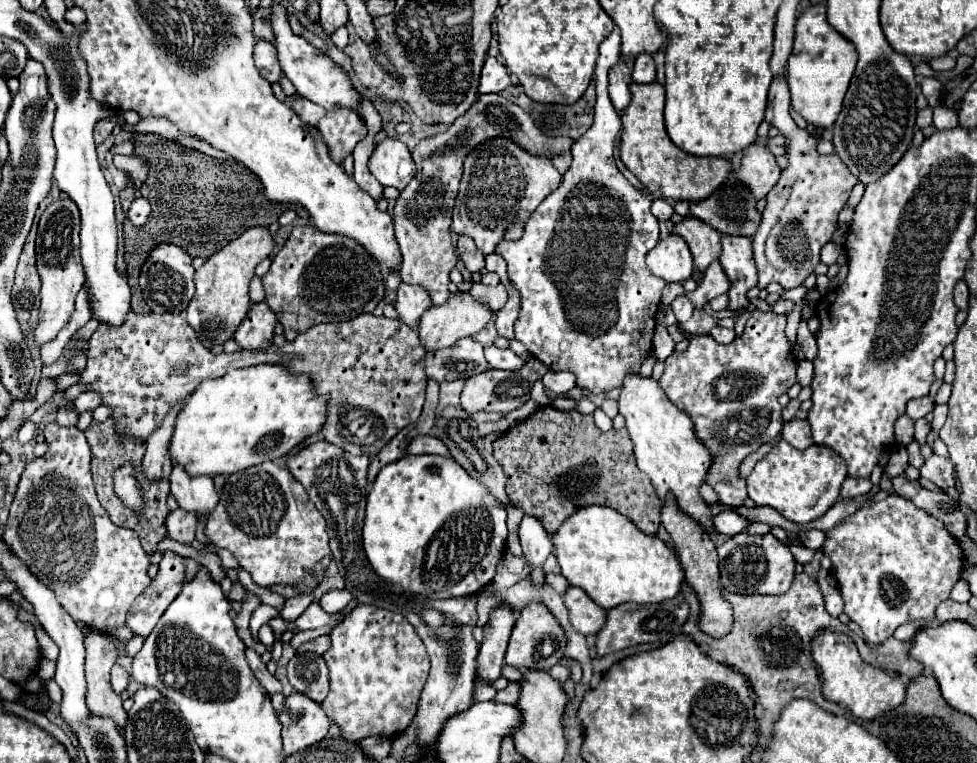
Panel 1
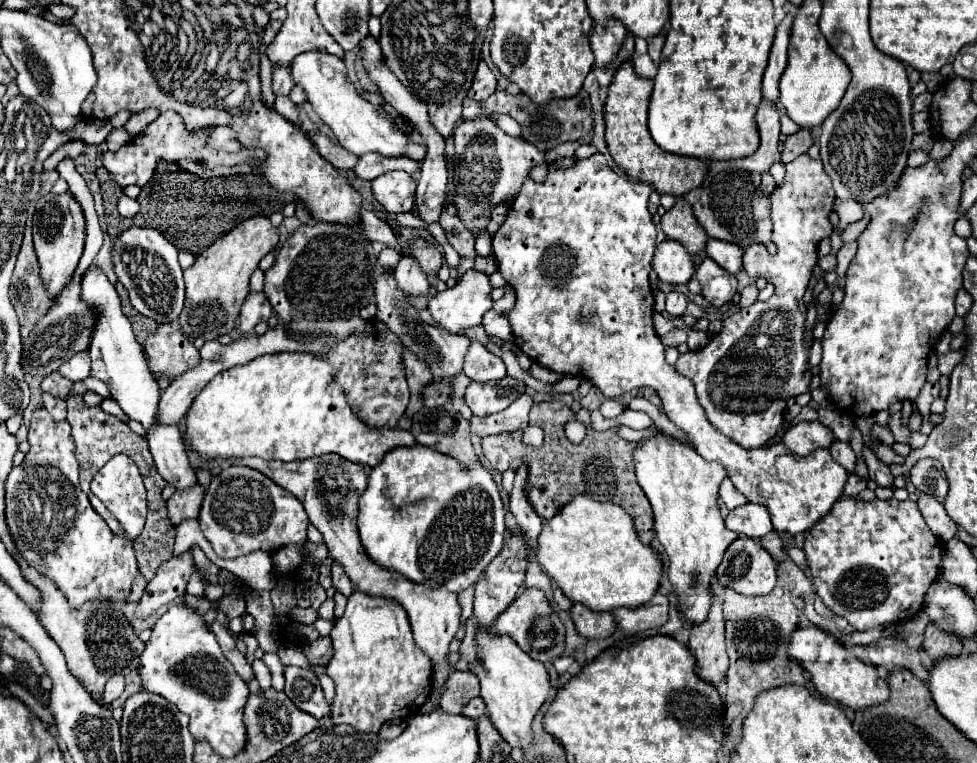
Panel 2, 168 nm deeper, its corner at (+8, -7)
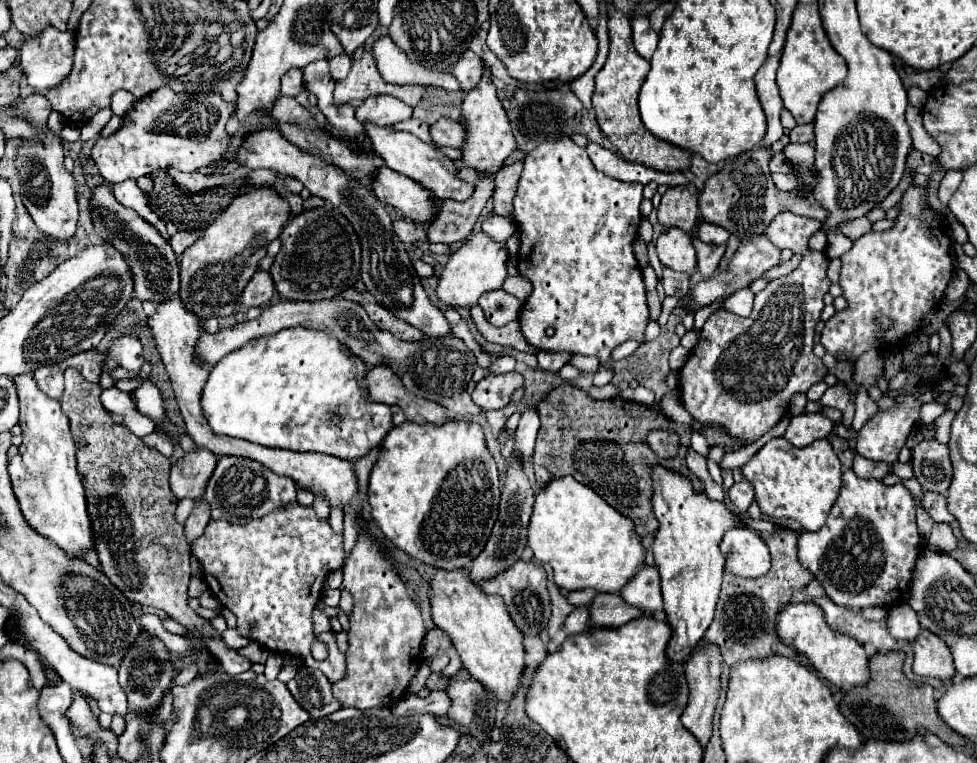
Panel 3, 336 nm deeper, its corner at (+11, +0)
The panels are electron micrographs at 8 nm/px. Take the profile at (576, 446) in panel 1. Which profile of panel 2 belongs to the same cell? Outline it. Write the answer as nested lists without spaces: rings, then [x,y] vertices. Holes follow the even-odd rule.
[[[560,400],[534,404],[530,412],[530,426],[540,426],[544,430],[542,448],[538,450],[526,448],[520,442],[522,430],[516,430],[508,434],[482,438],[482,450],[484,450],[484,456],[490,460],[492,468],[498,470],[500,474],[504,474],[508,468],[518,470],[522,462],[528,464],[526,498],[542,520],[550,520],[576,494],[584,494],[594,500],[620,504],[632,516],[638,538],[644,544],[650,544],[650,540],[654,538],[654,516],[652,516],[650,502],[644,496],[644,492],[638,488],[638,482],[634,476],[634,462],[632,462],[632,450],[636,446],[634,442],[622,440],[616,434],[616,428],[610,428],[606,432],[594,432],[590,428],[588,410],[582,408],[580,412],[572,412]],[[570,420],[580,420],[586,426],[586,438],[580,444],[572,444],[564,434],[564,426]]]

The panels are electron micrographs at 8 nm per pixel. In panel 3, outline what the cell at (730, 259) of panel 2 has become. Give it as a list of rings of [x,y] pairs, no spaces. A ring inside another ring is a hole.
[[[703,221],[703,223],[699,223],[697,237],[699,237],[703,243],[721,245],[721,243],[727,243],[727,239],[729,239],[729,233],[727,233],[723,227],[719,227],[719,225],[711,225],[711,223]]]

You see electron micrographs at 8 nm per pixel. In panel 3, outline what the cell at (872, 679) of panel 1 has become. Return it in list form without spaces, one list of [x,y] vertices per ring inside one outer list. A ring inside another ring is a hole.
[[[815,603],[785,605],[777,613],[777,635],[781,637],[781,641],[785,641],[785,645],[793,643],[795,649],[801,649],[811,661],[811,665],[821,673],[821,677],[825,677],[835,687],[847,691],[853,685],[865,685],[865,681],[869,681],[869,657],[865,649],[851,635],[829,629],[821,609]]]

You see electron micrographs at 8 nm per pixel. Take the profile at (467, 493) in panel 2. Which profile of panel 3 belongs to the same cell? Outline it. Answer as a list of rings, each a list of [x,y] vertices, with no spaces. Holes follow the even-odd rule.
[[[455,419],[443,425],[403,421],[399,427],[393,427],[381,443],[379,459],[369,477],[369,505],[379,531],[397,549],[441,569],[465,567],[481,553],[497,521],[499,495],[499,471],[485,445],[483,429],[477,423]]]

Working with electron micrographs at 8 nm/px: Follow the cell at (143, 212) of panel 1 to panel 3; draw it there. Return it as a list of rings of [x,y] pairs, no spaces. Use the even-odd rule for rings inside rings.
[[[127,179],[127,181],[123,181],[123,183],[113,185],[113,195],[115,195],[115,199],[117,199],[121,205],[135,209],[147,223],[151,223],[151,225],[157,229],[162,237],[168,242],[171,241],[166,225],[163,225],[163,221],[151,211],[149,203],[147,203],[147,197],[145,197],[145,193],[137,187],[135,179]]]

